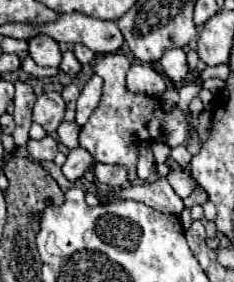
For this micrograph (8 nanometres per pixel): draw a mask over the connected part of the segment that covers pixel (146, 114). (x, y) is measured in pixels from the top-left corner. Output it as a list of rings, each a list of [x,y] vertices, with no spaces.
[[[107,55],[95,63],[95,73],[103,79],[103,95],[95,111],[91,113],[89,121],[81,127],[79,145],[87,149],[95,163],[119,163],[127,169],[129,181],[137,179],[137,143],[157,141],[163,133],[163,139],[169,147],[187,145],[191,141],[193,125],[189,123],[189,113],[183,111],[179,105],[171,111],[165,111],[161,101],[145,95],[133,93],[127,89],[127,71],[131,61],[125,55]]]

